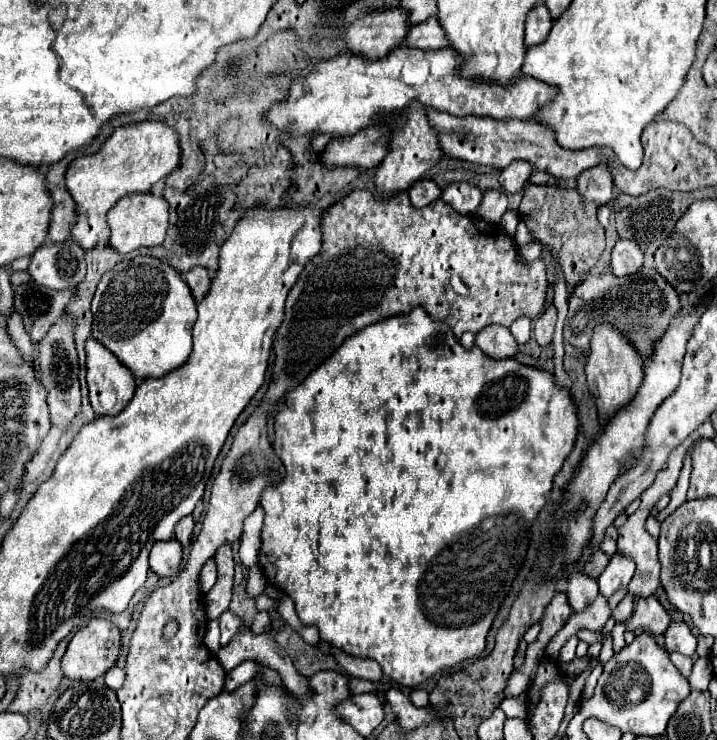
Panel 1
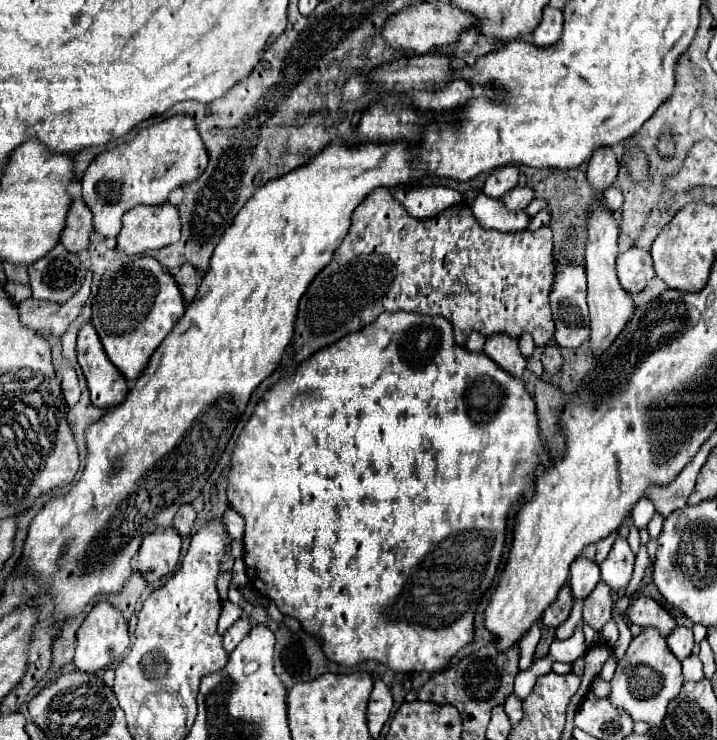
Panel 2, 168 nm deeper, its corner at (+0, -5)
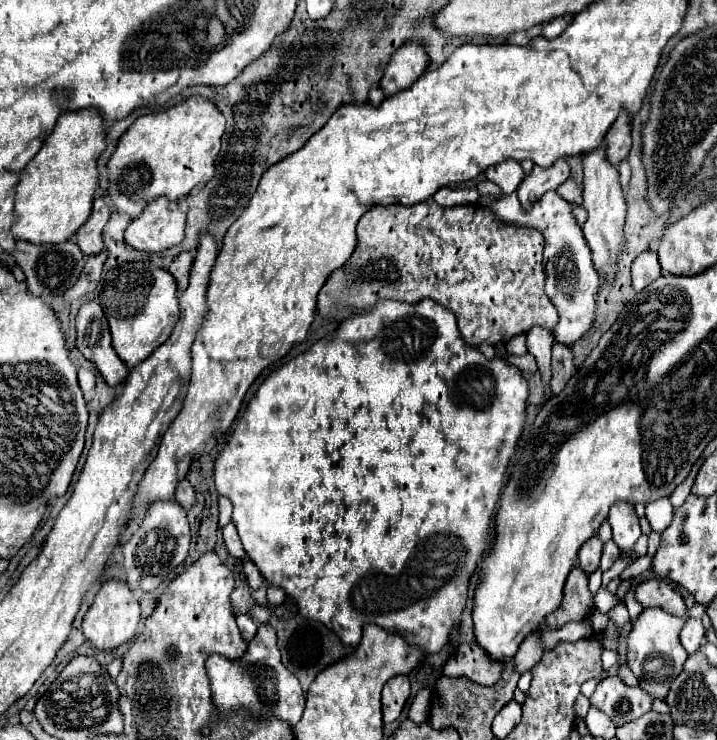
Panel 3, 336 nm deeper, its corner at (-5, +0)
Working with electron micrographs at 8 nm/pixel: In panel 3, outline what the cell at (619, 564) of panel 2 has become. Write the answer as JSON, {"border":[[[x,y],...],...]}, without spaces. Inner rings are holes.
{"border":[[[617,502],[611,506],[609,510],[609,524],[613,528],[613,542],[621,548],[621,550],[631,550],[637,542],[637,538],[641,536],[641,528],[639,528],[639,518],[635,514],[633,504],[625,504],[625,502]]]}

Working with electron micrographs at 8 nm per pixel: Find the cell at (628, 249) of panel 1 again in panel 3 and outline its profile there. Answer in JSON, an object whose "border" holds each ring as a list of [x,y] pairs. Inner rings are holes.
{"border":[[[643,252],[631,266],[631,276],[633,276],[633,288],[641,292],[645,286],[655,282],[661,276],[661,266],[657,260],[655,252]]]}

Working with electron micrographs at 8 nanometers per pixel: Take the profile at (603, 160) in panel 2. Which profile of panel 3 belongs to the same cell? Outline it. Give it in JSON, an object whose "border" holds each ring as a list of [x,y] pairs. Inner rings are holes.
{"border":[[[621,112],[615,124],[611,126],[611,132],[605,136],[605,152],[611,164],[619,164],[623,158],[627,158],[631,150],[631,116],[627,112]]]}

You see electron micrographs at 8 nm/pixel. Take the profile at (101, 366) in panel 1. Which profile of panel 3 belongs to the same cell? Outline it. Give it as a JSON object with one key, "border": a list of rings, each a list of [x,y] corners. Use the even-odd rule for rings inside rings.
{"border":[[[89,300],[79,308],[75,316],[75,330],[77,350],[99,368],[109,386],[121,386],[129,374],[129,368],[123,360],[119,360],[111,346],[109,324],[97,302]]]}

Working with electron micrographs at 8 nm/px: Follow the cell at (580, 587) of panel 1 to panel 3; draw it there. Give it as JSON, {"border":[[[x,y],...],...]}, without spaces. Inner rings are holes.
{"border":[[[591,536],[591,540],[587,540],[587,544],[583,544],[583,548],[579,550],[579,566],[591,574],[599,568],[599,558],[601,558],[601,548],[603,542],[599,536]]]}

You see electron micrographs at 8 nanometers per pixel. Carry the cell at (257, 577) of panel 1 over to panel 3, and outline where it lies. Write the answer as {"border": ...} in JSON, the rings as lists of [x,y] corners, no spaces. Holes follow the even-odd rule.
{"border":[[[261,624],[255,640],[251,640],[245,660],[227,660],[223,656],[211,656],[207,660],[207,672],[213,690],[213,702],[219,714],[229,710],[247,708],[257,716],[279,716],[287,724],[297,724],[305,706],[305,694],[299,686],[299,680],[283,666],[281,654],[277,650],[277,634],[269,624]]]}

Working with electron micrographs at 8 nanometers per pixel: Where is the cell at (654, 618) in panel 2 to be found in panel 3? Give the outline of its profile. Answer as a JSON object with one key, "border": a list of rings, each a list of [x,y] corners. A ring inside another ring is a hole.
{"border":[[[659,578],[643,580],[637,584],[635,594],[637,594],[637,600],[643,604],[643,608],[657,606],[673,616],[687,618],[687,606],[683,602],[683,596],[665,580],[659,580]]]}

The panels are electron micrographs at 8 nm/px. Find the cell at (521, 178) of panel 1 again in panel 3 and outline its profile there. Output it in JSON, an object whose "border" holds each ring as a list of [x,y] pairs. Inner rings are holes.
{"border":[[[505,160],[503,164],[497,164],[497,166],[487,168],[485,176],[493,184],[497,184],[505,194],[511,194],[511,192],[517,190],[517,186],[521,184],[521,180],[523,180],[525,174],[523,174],[523,168],[521,168],[519,162]]]}

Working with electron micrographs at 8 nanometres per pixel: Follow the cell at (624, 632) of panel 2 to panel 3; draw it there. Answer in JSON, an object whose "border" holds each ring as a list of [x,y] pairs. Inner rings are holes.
{"border":[[[648,555],[641,556],[634,563],[629,565],[620,574],[620,578],[634,578],[642,575],[645,571],[651,568],[652,558]]]}

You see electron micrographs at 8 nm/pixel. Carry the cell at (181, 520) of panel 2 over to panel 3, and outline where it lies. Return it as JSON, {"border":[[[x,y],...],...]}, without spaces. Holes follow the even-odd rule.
{"border":[[[183,478],[183,480],[177,484],[177,488],[175,488],[175,500],[177,500],[185,510],[189,510],[189,508],[193,506],[193,502],[195,502],[195,490],[193,490],[193,486],[189,484],[187,478]]]}

